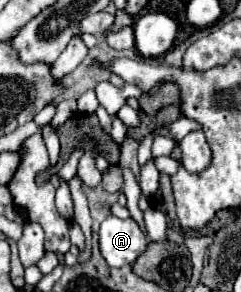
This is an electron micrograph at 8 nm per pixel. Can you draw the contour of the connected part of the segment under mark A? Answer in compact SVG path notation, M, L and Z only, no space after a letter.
M108 216L100 224L100 252L110 268L122 268L136 262L136 258L146 250L148 242L138 224L128 218L120 220Z

